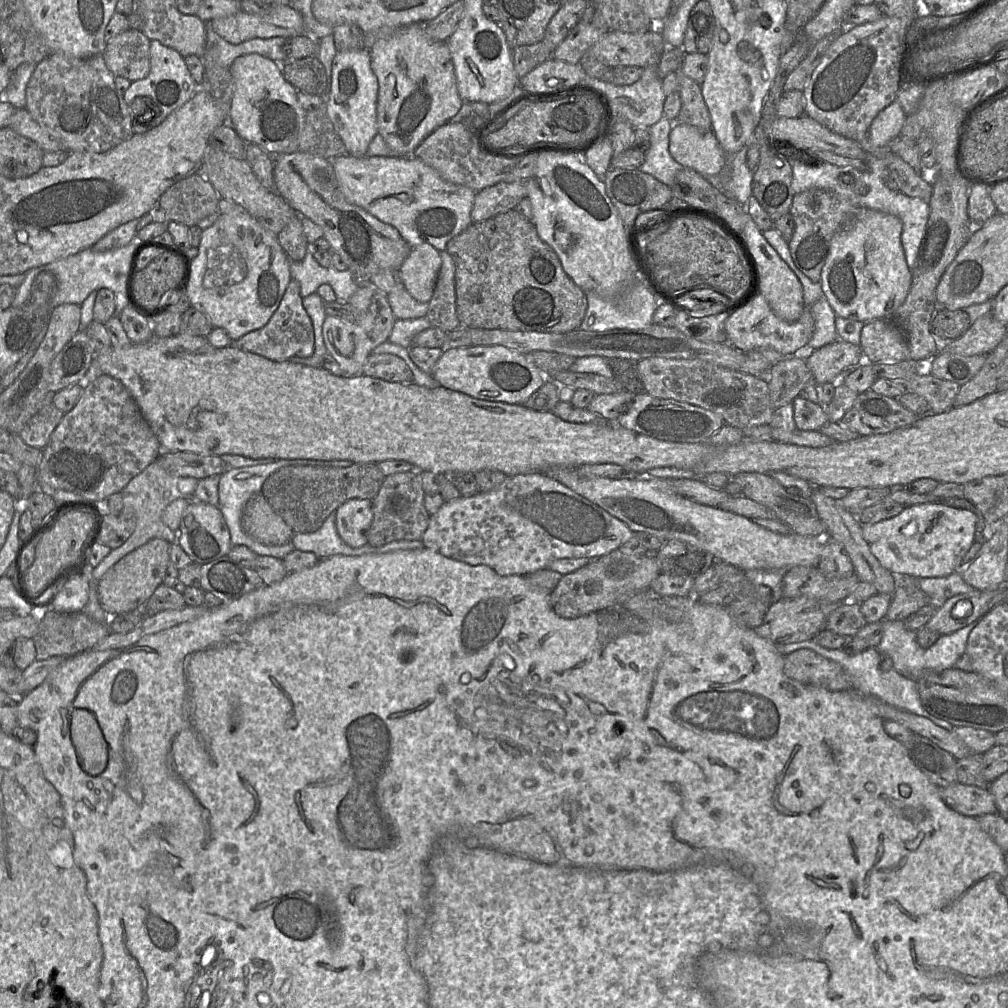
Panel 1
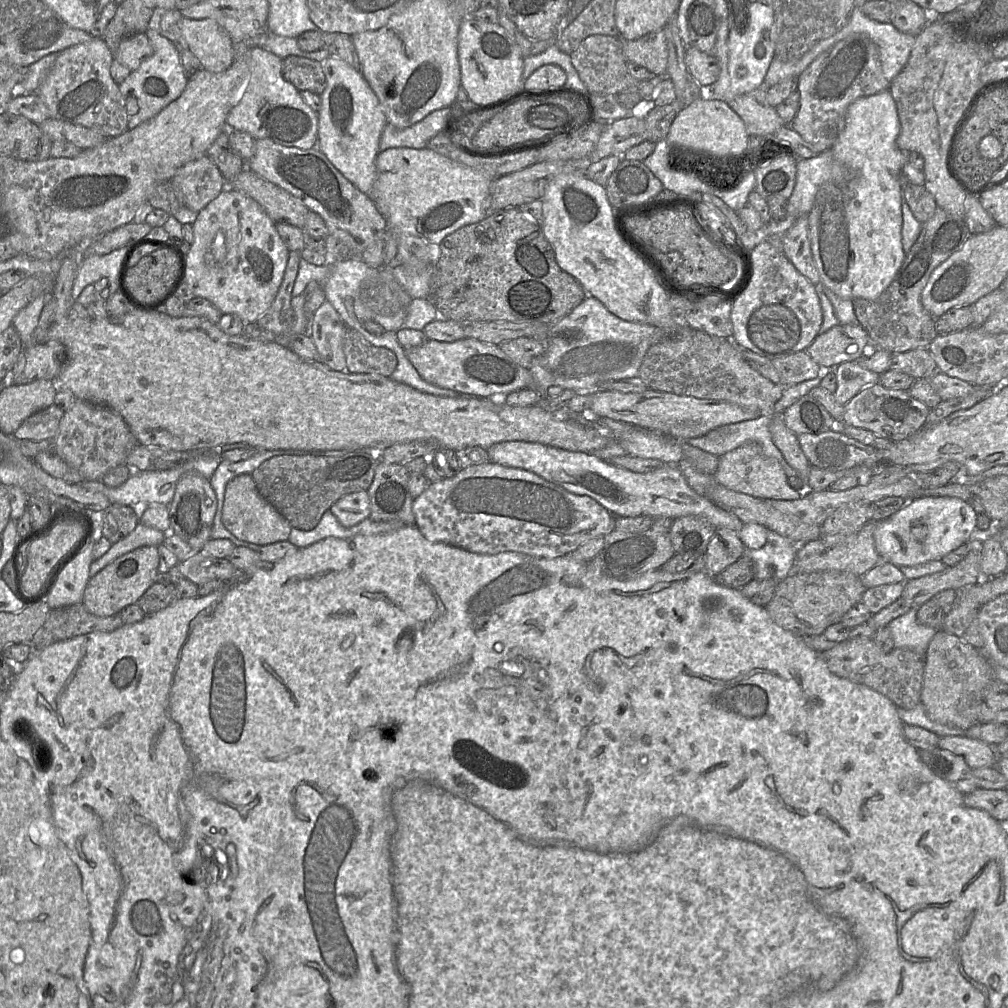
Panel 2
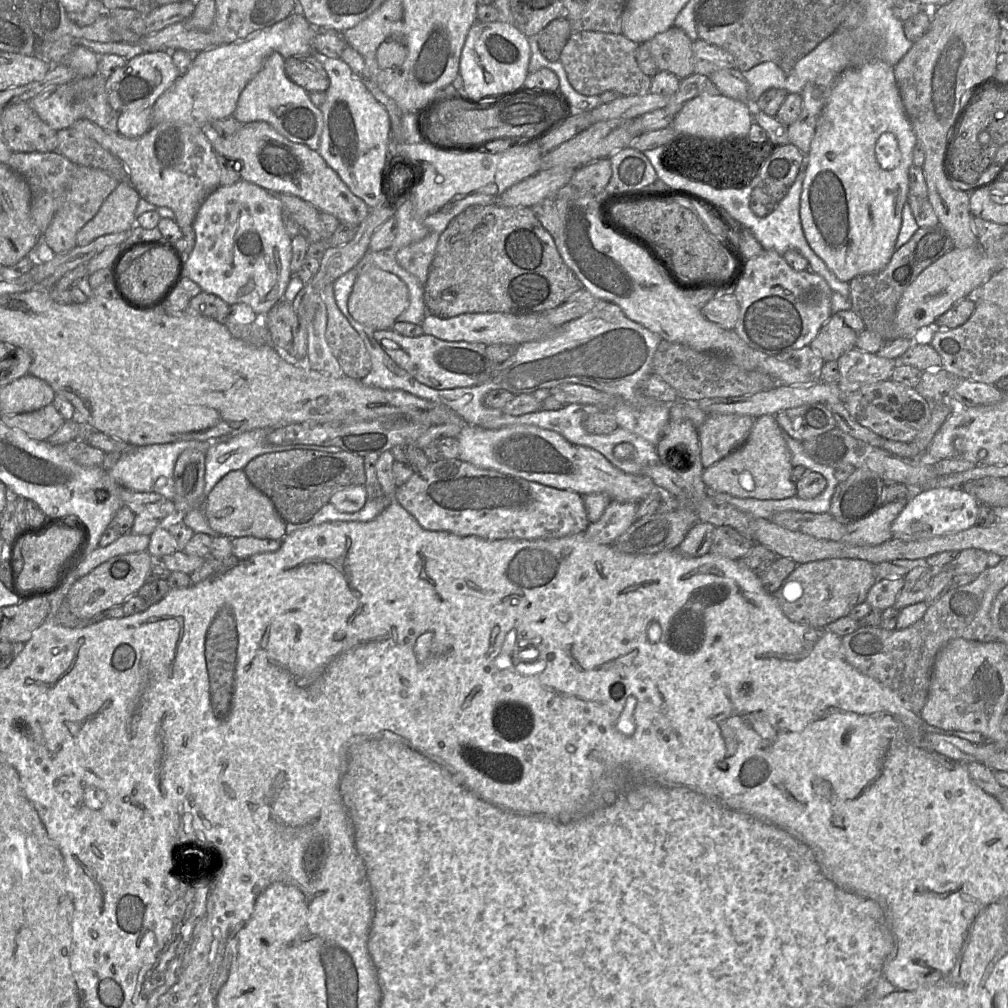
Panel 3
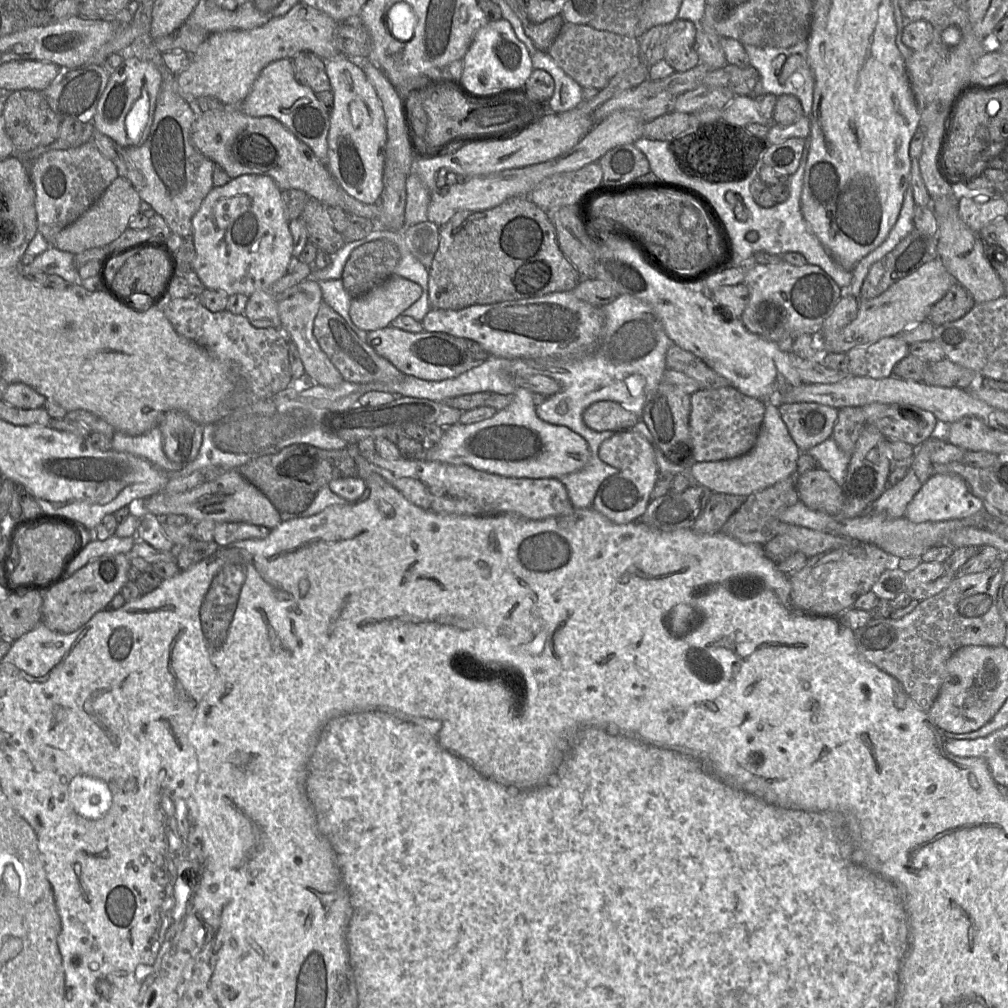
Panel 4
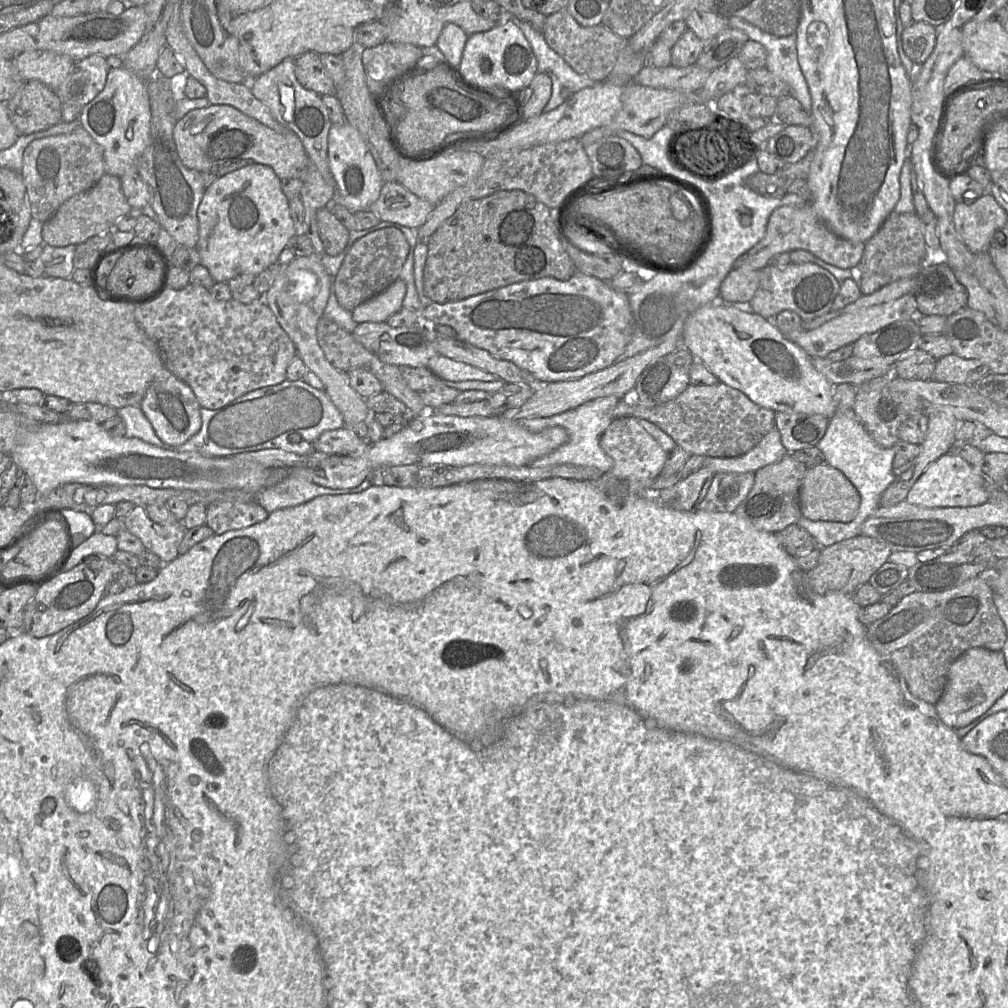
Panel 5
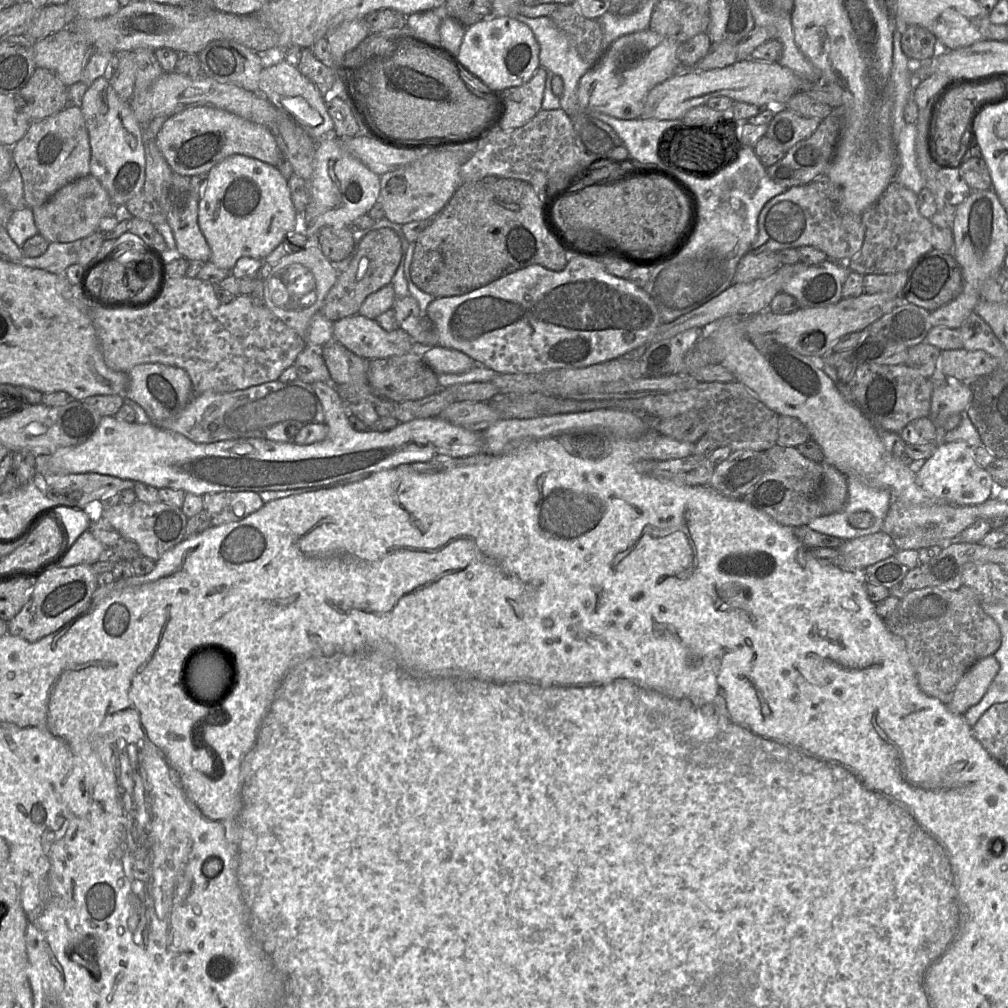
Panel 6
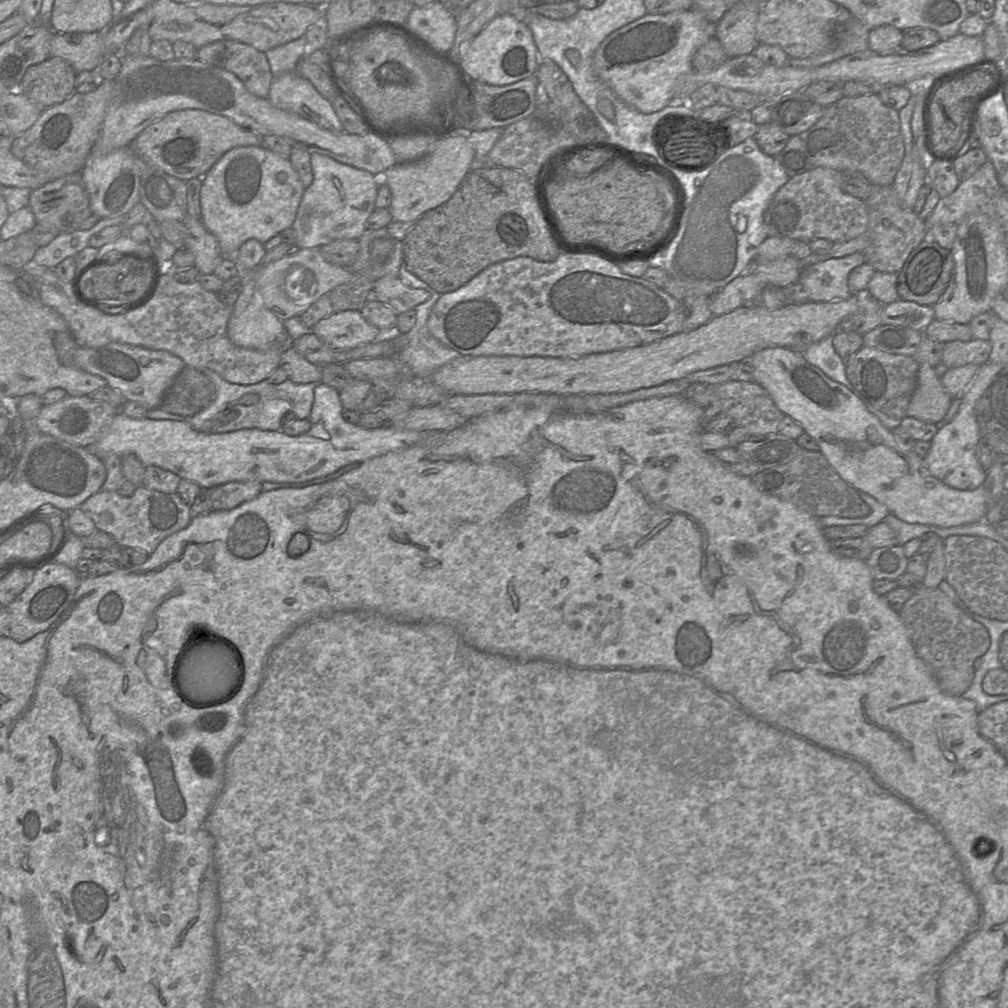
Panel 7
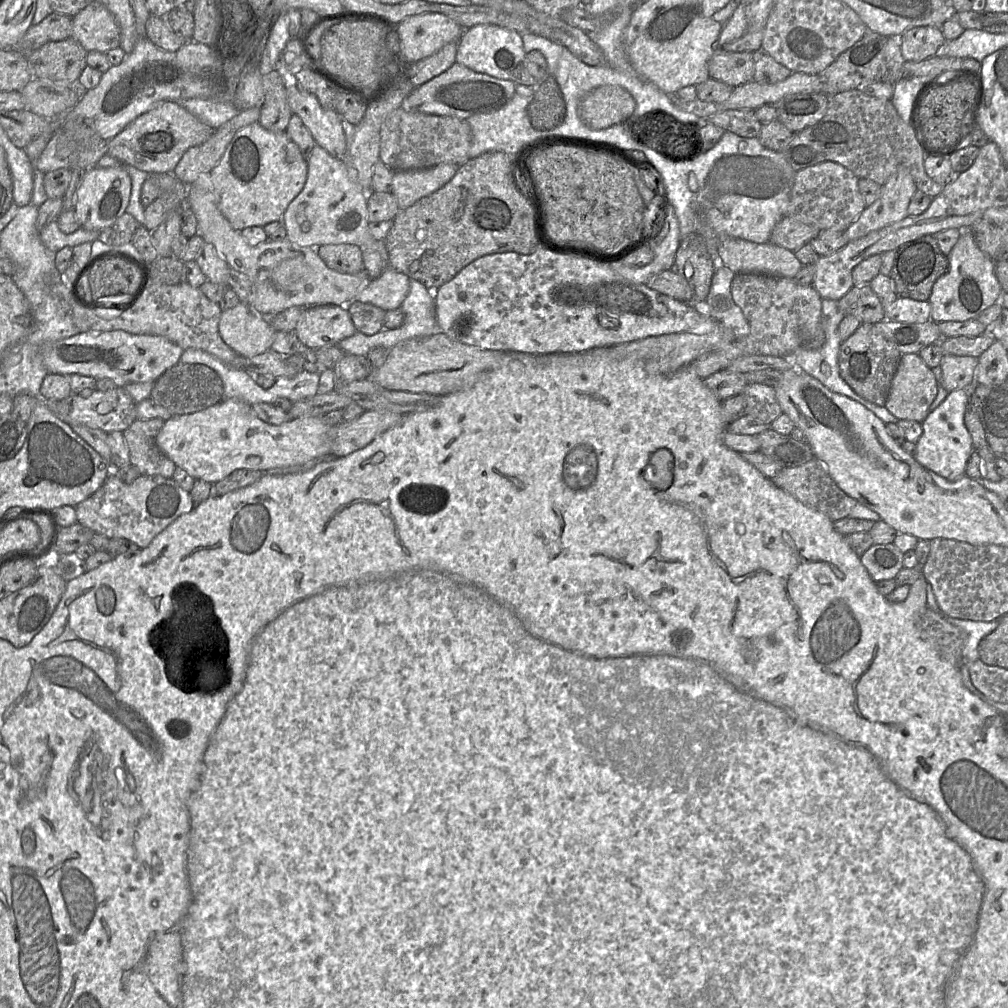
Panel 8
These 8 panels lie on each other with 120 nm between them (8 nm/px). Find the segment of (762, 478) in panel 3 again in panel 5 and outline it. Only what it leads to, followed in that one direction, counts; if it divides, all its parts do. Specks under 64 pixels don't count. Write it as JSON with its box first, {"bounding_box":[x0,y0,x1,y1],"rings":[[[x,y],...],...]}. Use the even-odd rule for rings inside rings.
{"bounding_box":[703,427,787,474],"rings":[[[774,427],[747,453],[737,457],[706,457],[703,466],[714,474],[755,473],[760,468],[781,460],[787,453],[780,432]]]}

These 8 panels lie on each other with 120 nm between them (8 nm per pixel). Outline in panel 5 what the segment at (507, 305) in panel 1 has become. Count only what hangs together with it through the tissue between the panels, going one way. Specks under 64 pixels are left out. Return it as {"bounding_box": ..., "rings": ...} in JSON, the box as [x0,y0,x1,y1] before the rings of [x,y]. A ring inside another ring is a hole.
{"bounding_box":[425,190,576,303],"rings":[[[502,190],[480,199],[466,200],[426,240],[425,295],[436,303],[457,301],[513,283],[545,277],[560,281],[576,273],[554,219],[554,210],[521,190]]]}

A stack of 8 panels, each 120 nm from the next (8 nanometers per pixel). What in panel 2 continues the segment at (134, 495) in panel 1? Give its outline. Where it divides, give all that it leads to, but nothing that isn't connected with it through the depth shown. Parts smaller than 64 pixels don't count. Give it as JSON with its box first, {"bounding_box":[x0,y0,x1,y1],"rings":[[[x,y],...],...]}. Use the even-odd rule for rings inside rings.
{"bounding_box":[89,523,166,578],"rings":[[[139,523],[137,527],[123,540],[112,545],[101,558],[92,562],[89,570],[90,578],[117,558],[143,546],[160,546],[164,544],[166,533]]]}

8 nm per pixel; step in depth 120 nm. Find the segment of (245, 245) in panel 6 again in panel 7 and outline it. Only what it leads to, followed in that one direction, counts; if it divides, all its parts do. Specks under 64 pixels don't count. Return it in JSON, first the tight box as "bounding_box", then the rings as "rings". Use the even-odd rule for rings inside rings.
{"bounding_box":[201,145,306,257],"rings":[[[262,145],[236,147],[227,151],[202,180],[201,221],[217,238],[224,257],[234,256],[249,239],[265,244],[292,227],[306,190],[290,159]]]}

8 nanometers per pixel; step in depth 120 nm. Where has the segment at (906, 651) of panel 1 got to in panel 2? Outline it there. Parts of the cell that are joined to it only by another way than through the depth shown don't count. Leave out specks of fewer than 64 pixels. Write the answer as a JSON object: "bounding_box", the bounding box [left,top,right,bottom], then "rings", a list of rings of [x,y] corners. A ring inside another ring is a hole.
{"bounding_box":[888,608,938,657],"rings":[[[911,608],[888,625],[895,647],[909,649],[925,657],[929,643],[938,630],[920,625],[917,612],[918,608]]]}

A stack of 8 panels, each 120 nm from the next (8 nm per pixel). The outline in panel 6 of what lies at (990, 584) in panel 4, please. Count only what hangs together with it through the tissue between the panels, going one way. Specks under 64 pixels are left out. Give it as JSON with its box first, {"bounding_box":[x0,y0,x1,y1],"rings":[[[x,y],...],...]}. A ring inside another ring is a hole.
{"bounding_box":[884,585,1002,705],"rings":[[[964,585],[958,590],[947,590],[937,587],[925,587],[922,589],[910,591],[902,599],[900,599],[900,603],[897,608],[884,618],[884,622],[887,628],[893,634],[904,639],[910,662],[914,668],[920,690],[930,697],[939,699],[942,703],[946,705],[952,700],[955,687],[959,680],[962,678],[962,676],[967,672],[967,670],[980,659],[994,655],[995,652],[1000,648],[1002,642],[1001,631],[998,624],[993,618],[991,618],[988,614],[984,612],[981,605],[980,597],[971,588]]]}

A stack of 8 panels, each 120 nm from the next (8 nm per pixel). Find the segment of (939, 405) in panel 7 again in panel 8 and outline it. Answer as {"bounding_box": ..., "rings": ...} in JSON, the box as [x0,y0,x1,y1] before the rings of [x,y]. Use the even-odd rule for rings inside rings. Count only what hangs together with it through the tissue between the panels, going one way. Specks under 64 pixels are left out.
{"bounding_box":[885,353,938,423],"rings":[[[919,353],[903,354],[885,407],[899,420],[922,423],[931,411],[938,381]]]}

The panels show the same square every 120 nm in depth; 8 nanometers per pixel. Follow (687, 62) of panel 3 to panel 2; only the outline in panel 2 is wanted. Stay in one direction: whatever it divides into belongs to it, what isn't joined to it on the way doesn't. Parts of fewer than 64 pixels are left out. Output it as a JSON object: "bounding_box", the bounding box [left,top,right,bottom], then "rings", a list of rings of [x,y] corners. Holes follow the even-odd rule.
{"bounding_box":[622,29,668,75],"rings":[[[663,29],[634,40],[622,39],[622,49],[628,62],[643,66],[652,74],[666,75],[668,52]]]}

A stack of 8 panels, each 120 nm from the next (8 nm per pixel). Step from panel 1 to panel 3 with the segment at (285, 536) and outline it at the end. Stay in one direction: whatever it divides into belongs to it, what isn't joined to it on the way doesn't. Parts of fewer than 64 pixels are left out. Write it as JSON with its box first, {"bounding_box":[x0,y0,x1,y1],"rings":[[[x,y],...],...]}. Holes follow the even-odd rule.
{"bounding_box":[201,470,286,540],"rings":[[[244,470],[226,474],[205,496],[201,509],[209,526],[219,535],[270,540],[282,540],[286,536],[286,522],[277,512],[273,502],[253,486]]]}

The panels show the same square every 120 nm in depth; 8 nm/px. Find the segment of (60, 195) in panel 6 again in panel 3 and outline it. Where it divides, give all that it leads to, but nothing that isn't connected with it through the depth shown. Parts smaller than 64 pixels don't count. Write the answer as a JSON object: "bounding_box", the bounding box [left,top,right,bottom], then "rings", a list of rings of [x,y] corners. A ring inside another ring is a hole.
{"bounding_box":[77,182,141,246],"rings":[[[120,182],[97,214],[77,234],[77,246],[85,246],[98,237],[130,231],[136,225],[135,211],[141,196],[129,182]]]}

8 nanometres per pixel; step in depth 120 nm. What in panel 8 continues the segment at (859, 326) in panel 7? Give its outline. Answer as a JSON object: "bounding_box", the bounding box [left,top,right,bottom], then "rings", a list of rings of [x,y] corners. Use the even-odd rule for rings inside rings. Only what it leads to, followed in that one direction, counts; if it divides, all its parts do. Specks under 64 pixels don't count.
{"bounding_box":[838,284,886,323],"rings":[[[870,284],[853,286],[852,289],[838,301],[845,315],[853,315],[861,323],[878,323],[886,319],[886,311],[878,295]]]}

